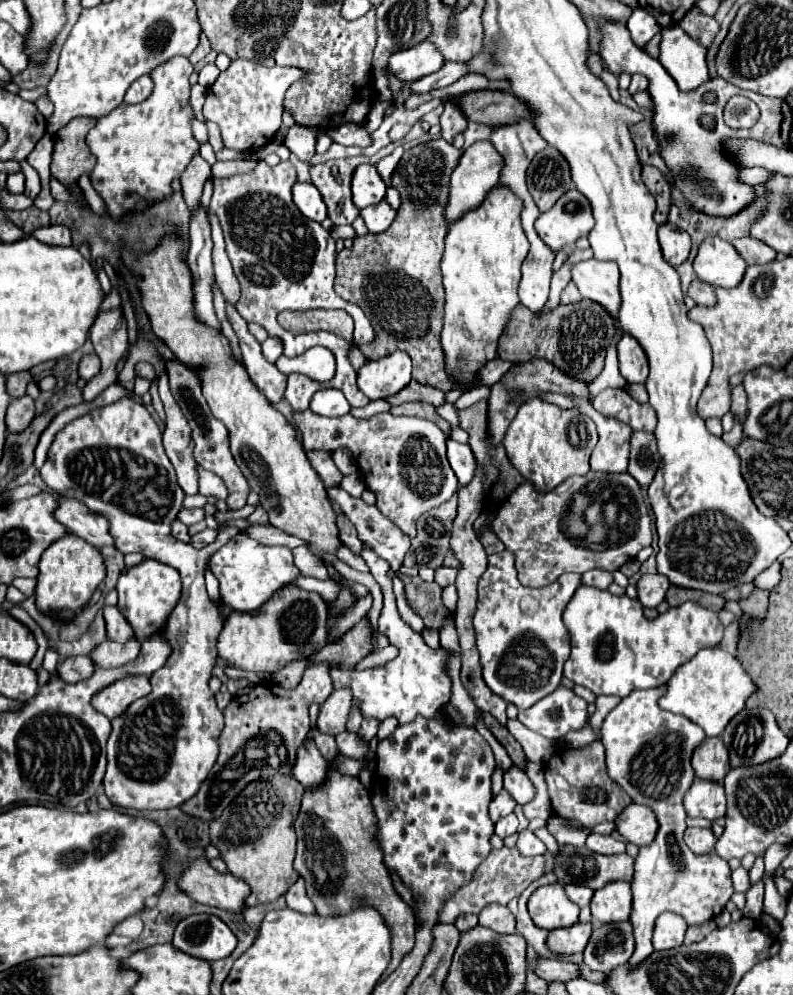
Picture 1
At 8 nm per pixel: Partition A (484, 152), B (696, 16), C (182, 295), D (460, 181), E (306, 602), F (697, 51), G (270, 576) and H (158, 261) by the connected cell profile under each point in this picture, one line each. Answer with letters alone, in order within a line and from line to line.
A D
B
C H
E
F
G

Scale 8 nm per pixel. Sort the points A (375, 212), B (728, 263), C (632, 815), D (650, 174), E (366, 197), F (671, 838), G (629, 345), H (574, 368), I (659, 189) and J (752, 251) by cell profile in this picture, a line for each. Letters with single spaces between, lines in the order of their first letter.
A
B
C
D I
E
F
G
H
J

